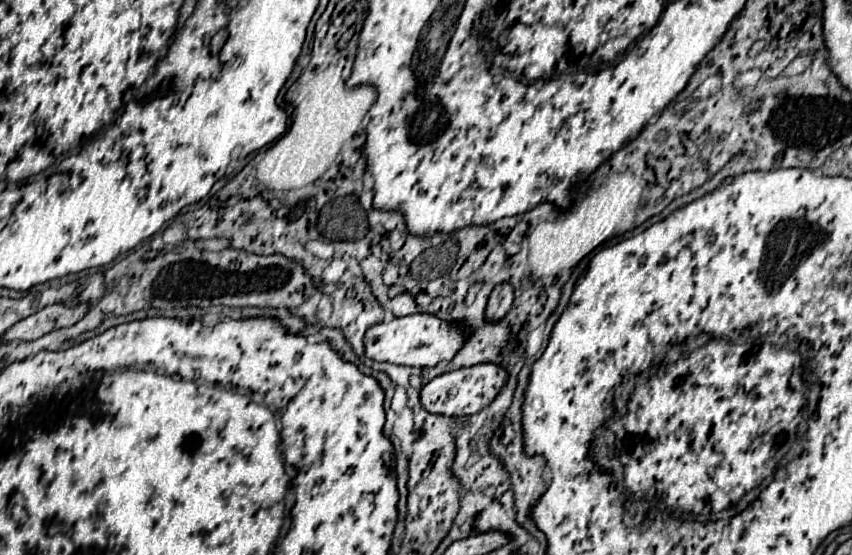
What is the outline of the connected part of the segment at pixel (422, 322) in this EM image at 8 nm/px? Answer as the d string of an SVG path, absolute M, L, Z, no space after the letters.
M411 314L405 318L393 318L389 322L381 322L367 328L363 336L367 358L411 368L425 368L425 366L435 366L439 362L449 362L463 346L463 342L465 336L459 326L453 326L451 322L439 320L429 314Z

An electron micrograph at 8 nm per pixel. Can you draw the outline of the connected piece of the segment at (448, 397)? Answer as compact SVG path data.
M477 364L471 368L461 368L443 376L437 376L429 380L421 390L419 390L419 400L421 406L431 412L431 414L443 414L443 416L467 416L483 410L487 404L495 400L503 384L507 382L507 372L501 366L495 364Z

